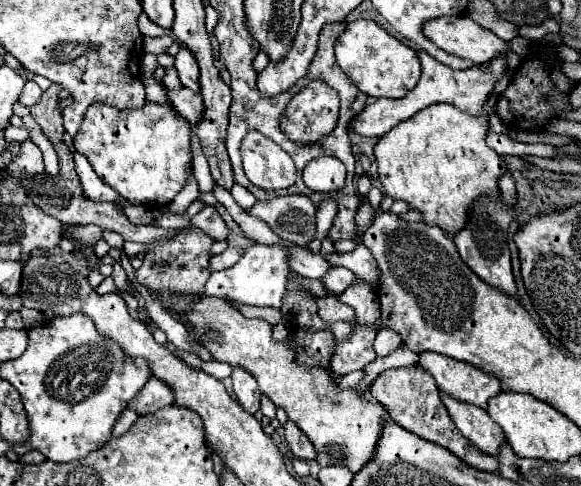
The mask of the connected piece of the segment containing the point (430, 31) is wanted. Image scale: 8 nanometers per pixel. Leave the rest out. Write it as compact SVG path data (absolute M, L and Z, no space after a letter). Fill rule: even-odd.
M444 16L444 18L434 18L434 20L426 20L424 26L422 26L422 34L432 42L436 44L438 48L442 48L444 52L448 54L454 54L454 56L460 56L460 58L466 58L470 62L476 62L476 64L484 64L488 60L492 60L498 52L502 50L516 50L516 53L520 57L524 57L528 52L529 41L521 36L516 36L510 42L504 42L500 40L494 32L478 26L474 20L470 20L468 16Z

